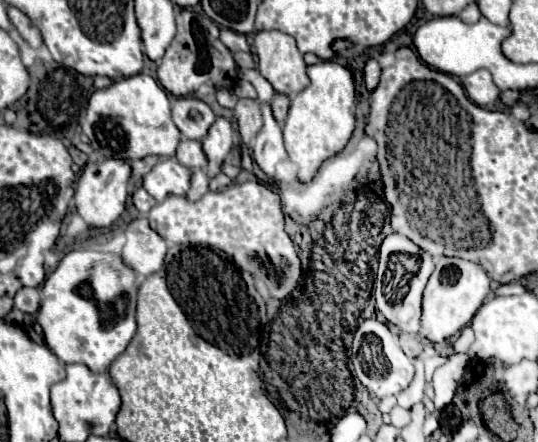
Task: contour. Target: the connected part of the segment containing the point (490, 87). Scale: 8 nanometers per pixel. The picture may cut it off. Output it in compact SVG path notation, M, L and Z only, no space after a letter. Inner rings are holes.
M477 70L469 76L463 76L461 86L469 94L469 98L481 108L485 108L487 104L491 104L499 98L499 88L493 84L491 74L487 70Z

